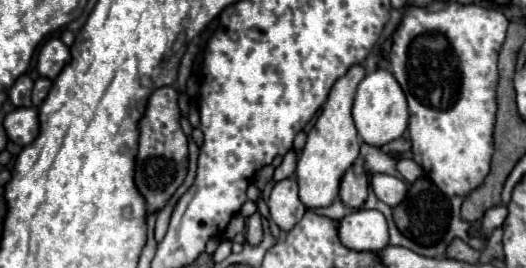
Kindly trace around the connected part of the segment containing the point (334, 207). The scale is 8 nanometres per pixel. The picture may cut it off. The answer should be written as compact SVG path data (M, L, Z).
M336 200L336 202L332 202L330 206L326 206L326 208L318 208L318 210L314 210L314 212L318 212L318 214L322 214L322 216L328 216L328 218L338 220L338 218L342 218L342 216L350 214L352 210L350 210L348 206L344 206L340 200Z

